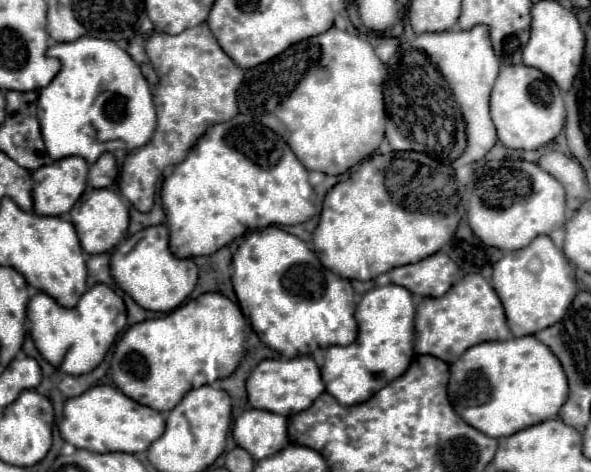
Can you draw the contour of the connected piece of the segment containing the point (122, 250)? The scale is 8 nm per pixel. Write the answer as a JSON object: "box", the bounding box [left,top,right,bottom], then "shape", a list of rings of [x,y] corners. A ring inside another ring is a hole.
{"box":[110,225,198,313],"shape":[[[166,225],[146,227],[124,239],[110,257],[110,273],[116,285],[128,293],[142,309],[162,313],[182,305],[198,279],[198,267],[192,259],[178,259],[170,253]]]}

